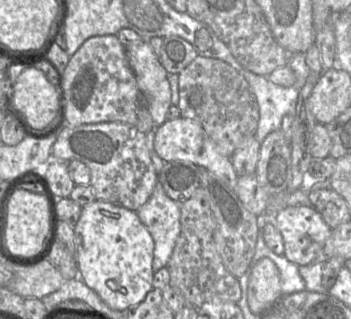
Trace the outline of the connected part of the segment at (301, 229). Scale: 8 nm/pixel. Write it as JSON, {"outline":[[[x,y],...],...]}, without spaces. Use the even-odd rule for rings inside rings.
{"outline":[[[309,206],[279,210],[274,216],[274,225],[283,238],[283,255],[297,266],[315,262],[332,233],[321,214]]]}

